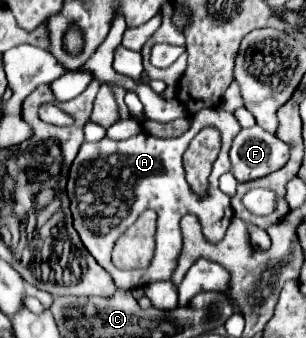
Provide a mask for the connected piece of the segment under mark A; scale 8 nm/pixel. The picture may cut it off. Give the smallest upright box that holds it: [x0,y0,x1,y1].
[68,108,240,288]

